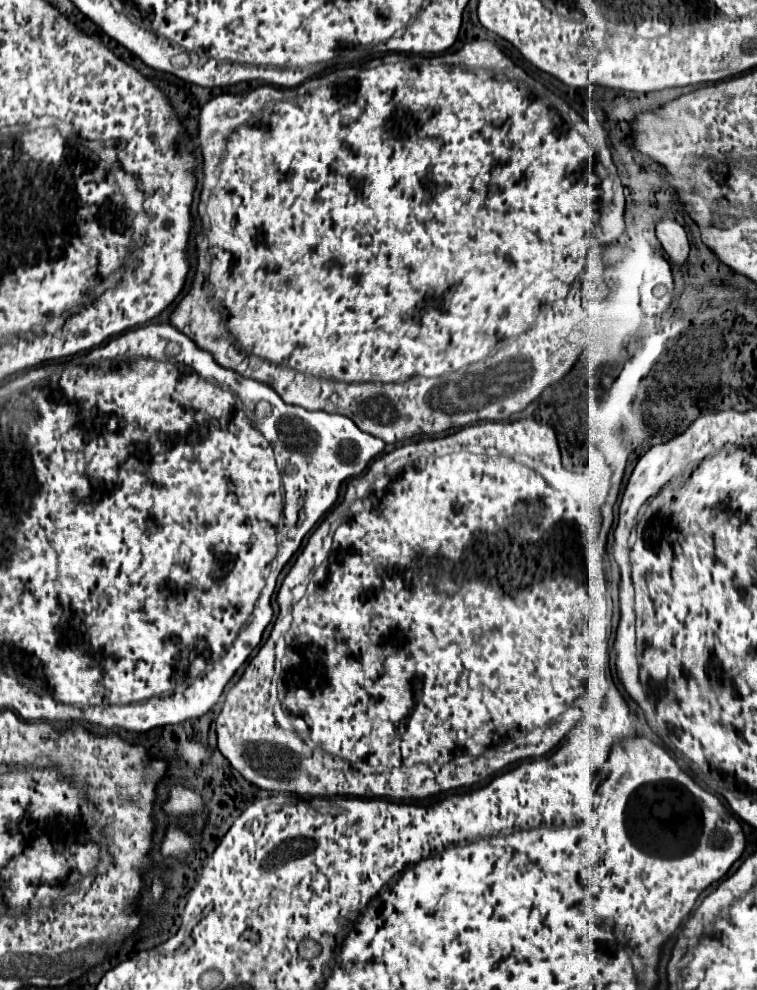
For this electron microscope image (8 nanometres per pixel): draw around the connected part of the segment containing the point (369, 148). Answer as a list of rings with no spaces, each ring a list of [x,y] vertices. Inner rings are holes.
[[[476,40],[454,54],[406,54],[406,58],[406,62],[394,64],[348,66],[286,90],[258,86],[246,94],[224,92],[202,106],[198,118],[198,144],[206,178],[210,178],[208,174],[216,176],[216,186],[204,210],[208,216],[206,240],[210,258],[208,268],[200,266],[200,276],[196,274],[188,294],[170,314],[170,322],[200,350],[210,352],[220,366],[272,386],[288,404],[306,410],[344,414],[356,422],[360,430],[386,444],[412,436],[446,432],[480,420],[504,420],[510,414],[524,410],[544,388],[558,382],[574,366],[582,350],[572,350],[584,344],[582,326],[586,314],[582,300],[570,300],[568,294],[586,266],[586,250],[590,246],[592,228],[596,228],[594,218],[596,214],[600,216],[600,210],[612,198],[610,178],[604,172],[600,174],[588,158],[580,160],[572,156],[572,150],[568,148],[570,126],[562,120],[560,112],[548,100],[532,94],[532,84],[536,82],[514,68],[514,64],[490,42]],[[512,338],[514,342],[510,342],[508,348],[508,364],[502,380],[498,372],[504,372],[504,360],[496,366],[496,356],[500,356],[500,344]]]

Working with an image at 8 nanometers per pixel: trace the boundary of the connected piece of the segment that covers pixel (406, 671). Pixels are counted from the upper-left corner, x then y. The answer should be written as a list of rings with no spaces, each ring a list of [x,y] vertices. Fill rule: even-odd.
[[[520,418],[520,420],[514,420],[514,422],[484,422],[484,424],[478,424],[478,426],[464,428],[464,430],[460,430],[460,432],[452,434],[452,436],[444,436],[444,438],[426,438],[426,440],[418,440],[418,442],[404,444],[402,448],[396,448],[396,450],[392,450],[392,452],[388,452],[388,454],[376,458],[376,460],[368,466],[368,470],[366,470],[366,474],[364,474],[364,480],[356,480],[358,476],[354,478],[355,479],[352,479],[349,483],[355,484],[356,499],[348,507],[345,513],[343,513],[342,518],[339,518],[336,507],[331,510],[334,511],[333,516],[331,516],[331,525],[337,520],[340,521],[339,526],[334,532],[332,552],[330,552],[330,554],[326,556],[326,560],[312,572],[312,578],[310,578],[310,582],[308,582],[308,588],[306,588],[304,598],[302,598],[298,604],[292,606],[292,624],[290,624],[288,632],[284,634],[284,640],[286,640],[286,654],[284,654],[284,658],[282,658],[282,676],[280,676],[280,682],[278,682],[278,700],[280,700],[280,706],[284,708],[284,712],[290,716],[292,726],[294,726],[296,732],[292,732],[292,730],[282,730],[282,728],[278,726],[276,718],[272,716],[270,708],[268,708],[270,684],[272,684],[274,666],[276,666],[276,644],[278,644],[276,640],[268,640],[268,642],[258,650],[258,654],[250,660],[250,664],[246,666],[242,678],[230,688],[230,692],[228,692],[228,696],[226,696],[226,702],[224,702],[224,706],[222,706],[222,712],[220,712],[218,720],[216,720],[218,750],[228,758],[228,762],[232,764],[232,768],[236,768],[236,770],[244,776],[244,780],[248,780],[250,784],[254,784],[254,786],[258,786],[258,788],[262,788],[262,790],[290,792],[290,794],[300,794],[300,796],[308,796],[308,798],[316,798],[316,796],[326,796],[326,798],[330,798],[330,796],[356,796],[356,798],[388,798],[388,800],[396,800],[396,802],[426,800],[426,798],[436,796],[436,794],[442,794],[442,792],[452,792],[452,790],[458,790],[458,788],[470,788],[470,786],[474,786],[474,784],[486,780],[488,776],[500,772],[500,770],[506,768],[508,764],[514,764],[514,762],[520,762],[520,760],[526,760],[526,758],[540,758],[540,756],[544,756],[546,752],[550,752],[550,750],[568,734],[568,730],[574,726],[574,724],[558,724],[556,718],[558,718],[560,714],[564,714],[564,712],[574,704],[574,700],[580,698],[580,696],[584,694],[586,666],[584,666],[584,658],[582,658],[582,654],[580,654],[580,648],[582,648],[582,646],[578,646],[578,644],[574,646],[574,640],[576,640],[576,634],[582,632],[580,628],[584,628],[584,612],[586,612],[586,606],[588,606],[588,602],[590,602],[590,596],[588,596],[588,566],[586,566],[586,560],[584,560],[584,558],[588,556],[588,550],[592,550],[592,556],[600,556],[598,552],[594,552],[594,548],[598,548],[598,546],[594,546],[594,544],[596,544],[596,540],[598,540],[598,532],[600,532],[600,524],[602,524],[602,516],[600,516],[600,510],[598,510],[598,508],[590,510],[590,516],[588,516],[588,520],[584,522],[582,528],[580,528],[580,516],[578,516],[578,512],[574,514],[576,518],[566,518],[566,510],[564,510],[564,484],[566,484],[566,480],[588,480],[588,478],[586,478],[584,474],[566,472],[566,470],[562,468],[562,462],[560,462],[560,448],[558,448],[558,440],[556,440],[554,430],[552,430],[550,426],[546,426],[544,422],[534,420],[534,418]],[[456,438],[462,438],[464,444],[480,444],[480,446],[484,446],[484,448],[496,448],[500,454],[498,454],[498,456],[488,456],[488,454],[474,454],[474,452],[468,452],[468,450],[460,450],[460,452],[446,452],[446,450],[442,450],[444,444],[448,446],[448,442],[450,442],[450,440],[456,440]],[[514,456],[528,456],[528,458],[532,458],[534,462],[532,462],[532,466],[526,466],[526,464],[514,460]],[[488,564],[490,564],[490,566],[492,566],[492,564],[494,564],[494,566],[504,566],[504,568],[502,568],[502,572],[500,572],[500,570],[488,572],[488,570],[486,570]],[[414,628],[420,628],[420,630],[422,630],[422,628],[428,628],[428,632],[430,632],[428,640],[424,640],[424,642],[408,642],[408,640],[406,640],[406,632],[414,632]],[[296,734],[308,736],[322,752],[326,752],[326,754],[332,756],[332,758],[340,758],[340,760],[328,760],[328,756],[320,756],[320,750],[312,750],[312,748],[308,748],[306,744],[300,744],[300,736],[296,736]],[[356,764],[364,764],[364,770],[360,772],[360,770],[356,768]]]

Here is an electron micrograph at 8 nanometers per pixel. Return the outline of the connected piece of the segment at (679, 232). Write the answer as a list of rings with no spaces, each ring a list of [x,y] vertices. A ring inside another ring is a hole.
[[[662,218],[656,224],[656,236],[666,252],[666,256],[676,262],[682,264],[688,258],[688,238],[686,238],[686,230],[674,220],[674,218]]]

